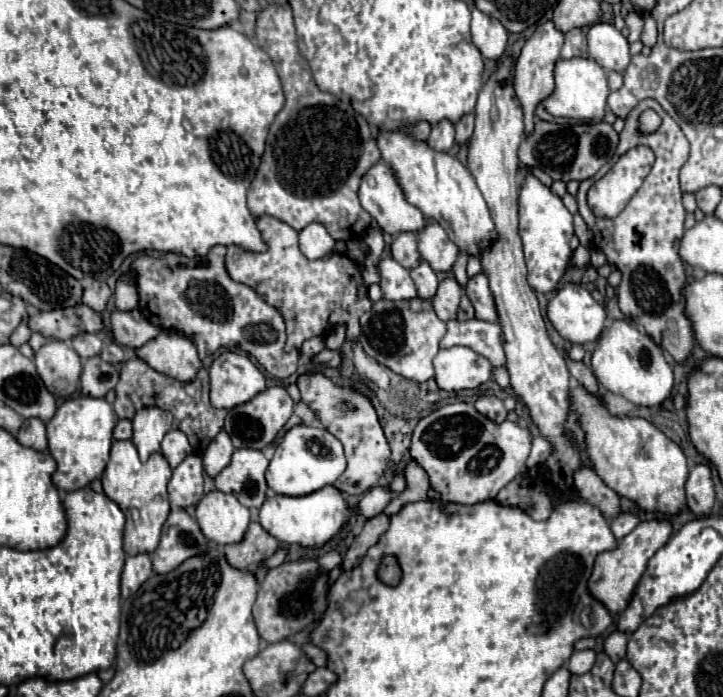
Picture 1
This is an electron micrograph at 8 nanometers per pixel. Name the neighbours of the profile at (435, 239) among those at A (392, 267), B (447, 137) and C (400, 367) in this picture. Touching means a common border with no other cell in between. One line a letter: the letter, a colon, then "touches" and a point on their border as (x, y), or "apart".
A: apart
B: apart
C: apart

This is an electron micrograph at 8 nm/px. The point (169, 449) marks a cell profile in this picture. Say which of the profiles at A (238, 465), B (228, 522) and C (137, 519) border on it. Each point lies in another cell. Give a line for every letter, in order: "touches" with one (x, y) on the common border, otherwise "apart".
A: apart
B: apart
C: touches (165, 459)

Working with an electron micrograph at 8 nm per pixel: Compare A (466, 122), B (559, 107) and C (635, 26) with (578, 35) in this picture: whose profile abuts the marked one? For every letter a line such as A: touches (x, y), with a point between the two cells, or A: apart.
A: apart
B: touches (574, 57)
C: apart

